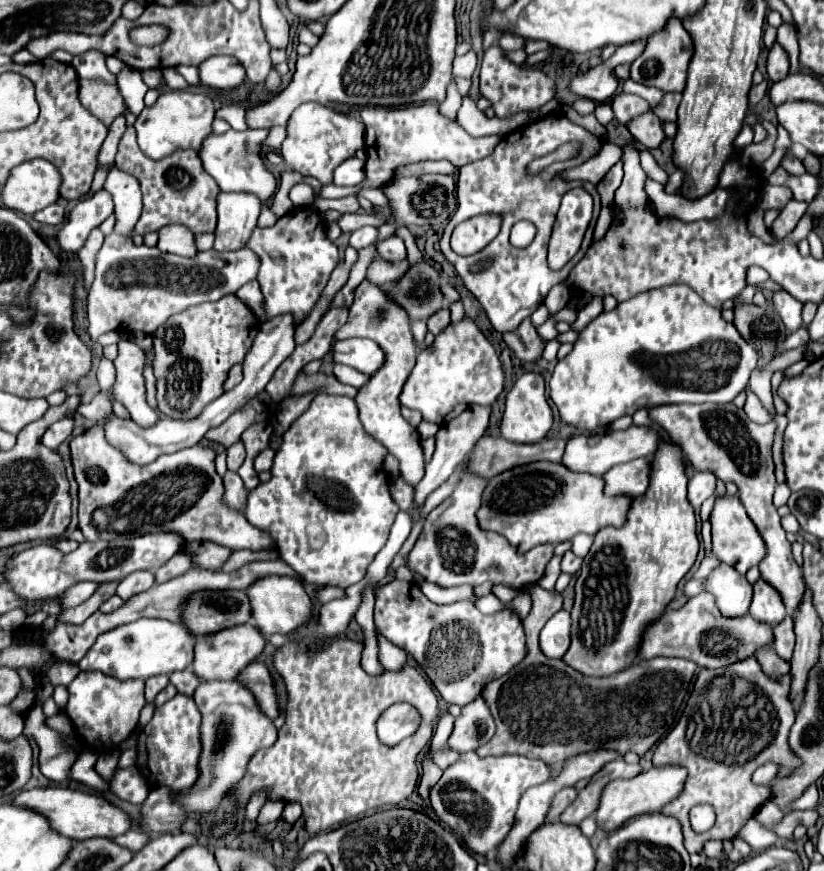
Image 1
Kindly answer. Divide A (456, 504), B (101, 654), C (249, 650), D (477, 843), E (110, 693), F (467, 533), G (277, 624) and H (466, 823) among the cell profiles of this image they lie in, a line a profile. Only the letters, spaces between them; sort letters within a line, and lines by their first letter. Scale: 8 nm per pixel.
A F
B
C
D H
E
G

